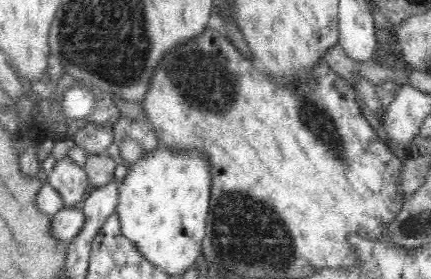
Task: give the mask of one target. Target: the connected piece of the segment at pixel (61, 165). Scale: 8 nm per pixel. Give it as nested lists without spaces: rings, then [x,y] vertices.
[[[68,156],[54,165],[48,182],[62,197],[63,208],[78,207],[87,193],[89,181],[84,168],[77,166]]]

